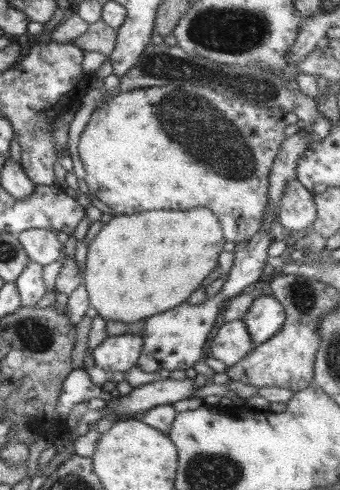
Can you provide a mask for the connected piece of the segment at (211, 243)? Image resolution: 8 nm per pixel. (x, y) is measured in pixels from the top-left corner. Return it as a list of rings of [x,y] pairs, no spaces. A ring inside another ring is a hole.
[[[196,207],[182,212],[176,210],[153,210],[133,215],[113,215],[87,247],[84,284],[89,304],[104,320],[132,324],[153,315],[177,308],[188,301],[192,292],[204,282],[204,278],[218,269],[218,255],[227,240],[220,221],[206,207]]]

